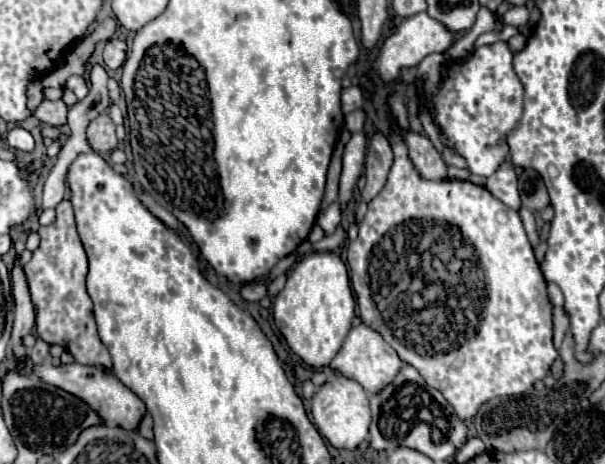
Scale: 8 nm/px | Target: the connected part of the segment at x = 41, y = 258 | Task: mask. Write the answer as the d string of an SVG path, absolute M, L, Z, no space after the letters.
M69 201L57 205L57 219L47 227L39 227L41 243L33 251L31 261L23 267L27 277L31 301L35 305L35 327L37 335L49 345L61 345L69 351L77 363L101 365L111 369L111 355L99 341L97 325L93 317L93 301L85 289L87 277L87 255L75 229L73 209Z

